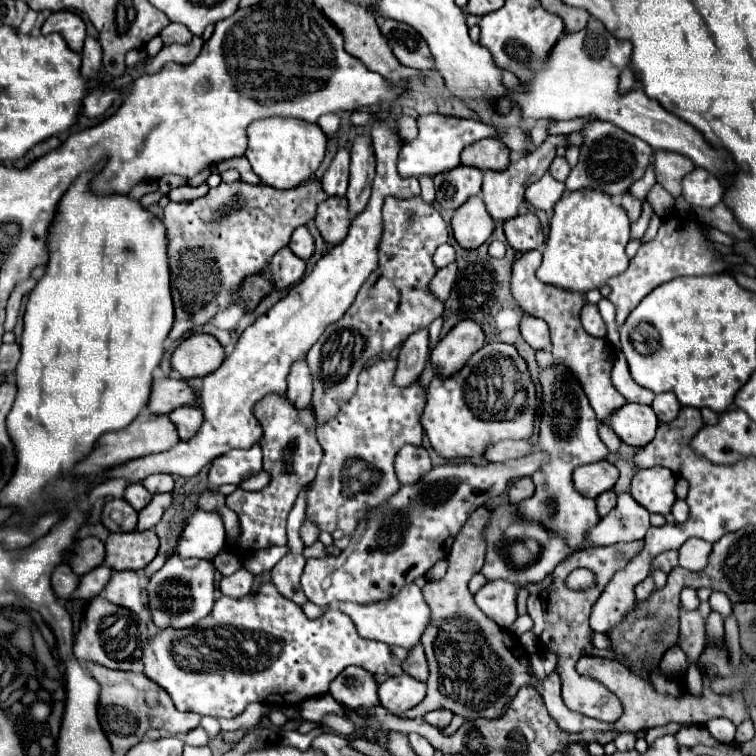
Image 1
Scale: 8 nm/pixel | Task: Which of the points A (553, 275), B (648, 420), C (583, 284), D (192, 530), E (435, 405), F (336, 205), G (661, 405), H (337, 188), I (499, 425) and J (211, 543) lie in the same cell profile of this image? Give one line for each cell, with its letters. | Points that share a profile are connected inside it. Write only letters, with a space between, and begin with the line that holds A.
A C
B
D J
E I
F
G
H

